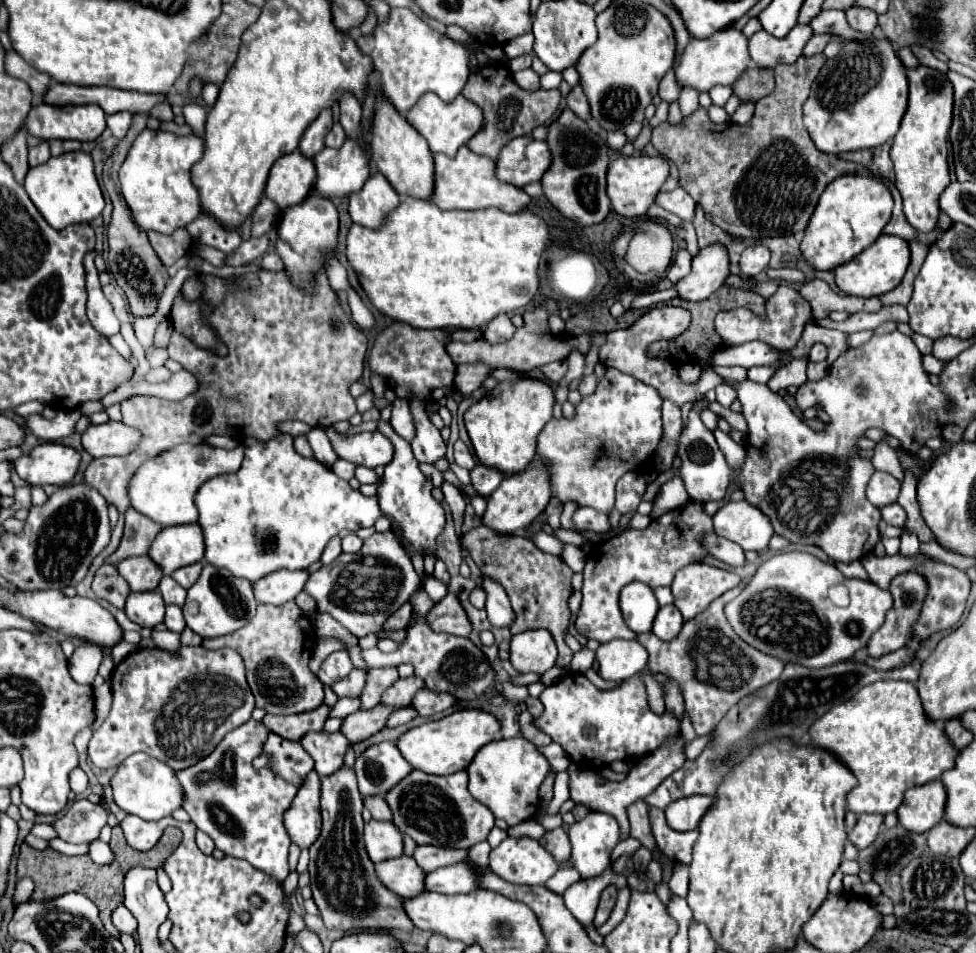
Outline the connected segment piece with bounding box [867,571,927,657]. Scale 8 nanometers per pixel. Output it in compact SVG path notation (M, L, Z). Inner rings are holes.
M909 571L909 573L899 573L893 581L891 581L891 597L893 597L893 607L887 611L885 623L879 627L879 631L873 633L871 641L867 643L867 653L871 657L883 657L891 651L901 649L903 645L907 645L911 641L911 627L915 623L915 619L919 617L919 609L923 605L923 599L927 595L927 583L921 575Z

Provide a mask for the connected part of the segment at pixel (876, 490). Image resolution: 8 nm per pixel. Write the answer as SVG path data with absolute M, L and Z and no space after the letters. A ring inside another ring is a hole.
M875 471L869 485L867 485L867 499L875 505L875 507L885 507L889 503L895 503L901 491L901 483L885 473L885 471Z

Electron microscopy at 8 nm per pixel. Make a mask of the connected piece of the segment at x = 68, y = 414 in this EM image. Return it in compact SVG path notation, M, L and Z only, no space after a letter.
M59 411L55 419L45 419L41 413L25 417L25 427L31 435L43 441L59 441L73 433L75 423L79 421L81 413L75 411Z

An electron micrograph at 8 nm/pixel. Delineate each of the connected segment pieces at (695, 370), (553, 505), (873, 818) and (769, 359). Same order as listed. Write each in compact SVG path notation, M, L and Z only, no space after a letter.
M688 363L678 367L678 373L682 381L694 383L700 377L700 365L697 363Z
M551 499L549 505L547 505L547 509L545 509L545 513L547 513L547 517L549 517L549 525L551 525L553 531L559 529L559 515L561 515L561 509L563 509L563 503L557 501L557 499Z
M859 815L857 823L851 831L847 831L847 839L857 847L857 849L865 849L867 845L871 845L871 841L875 841L875 837L879 835L883 825L883 815Z
M751 341L751 343L743 343L743 345L735 345L735 347L727 347L727 349L719 349L713 357L711 357L711 365L741 365L745 369L753 367L753 365L771 365L779 359L777 349L773 349L771 345L765 345L763 341Z

